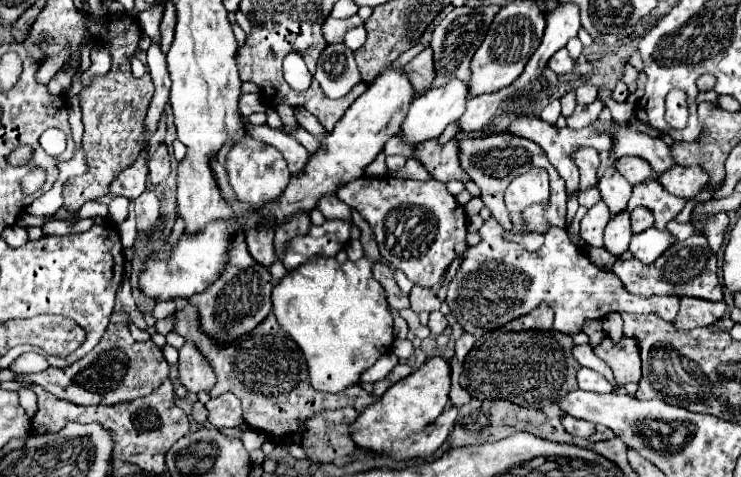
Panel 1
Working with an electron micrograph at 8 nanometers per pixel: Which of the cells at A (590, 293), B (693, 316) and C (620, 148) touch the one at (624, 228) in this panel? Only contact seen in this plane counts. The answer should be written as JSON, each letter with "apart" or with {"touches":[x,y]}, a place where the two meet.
{"A":"apart","B":"apart","C":"apart"}

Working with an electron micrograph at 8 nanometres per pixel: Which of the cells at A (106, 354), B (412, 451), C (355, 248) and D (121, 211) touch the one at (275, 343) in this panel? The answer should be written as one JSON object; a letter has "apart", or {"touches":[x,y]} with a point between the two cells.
{"A":"apart","B":{"touches":[368,405]},"C":"apart","D":"apart"}

